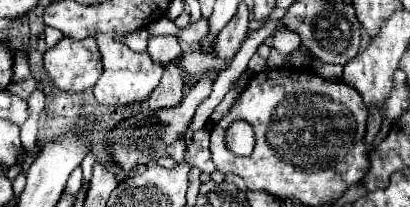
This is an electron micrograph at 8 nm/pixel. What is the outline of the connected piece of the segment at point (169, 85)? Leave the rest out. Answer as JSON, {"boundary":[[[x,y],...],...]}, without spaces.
{"boundary":[[[170,60],[164,66],[164,76],[160,80],[160,84],[156,86],[156,90],[152,92],[152,96],[148,98],[148,108],[150,110],[158,110],[158,108],[168,108],[168,106],[176,106],[182,98],[182,66],[176,60]]]}

